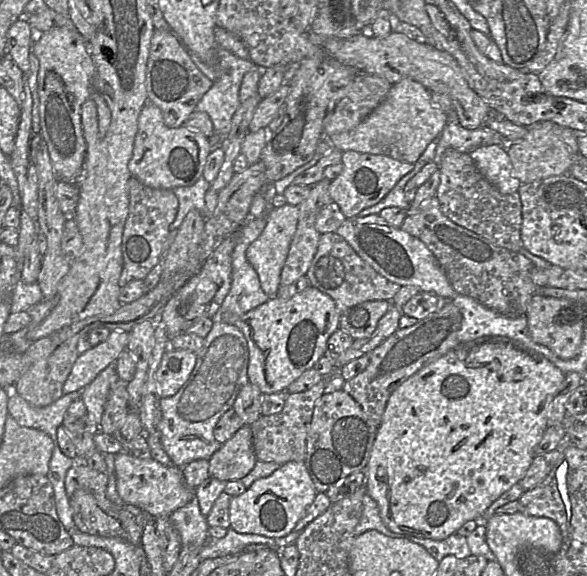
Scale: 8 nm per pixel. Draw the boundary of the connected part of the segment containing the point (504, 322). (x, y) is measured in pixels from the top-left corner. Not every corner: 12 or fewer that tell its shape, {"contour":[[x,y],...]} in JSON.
{"contour":[[463,295],[460,343],[504,336],[534,350],[526,315],[511,319]]}

